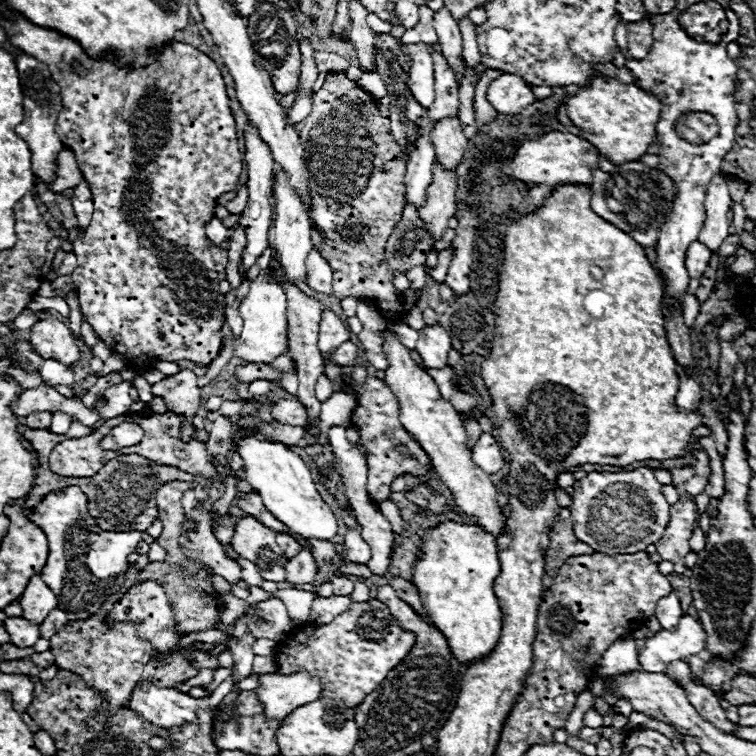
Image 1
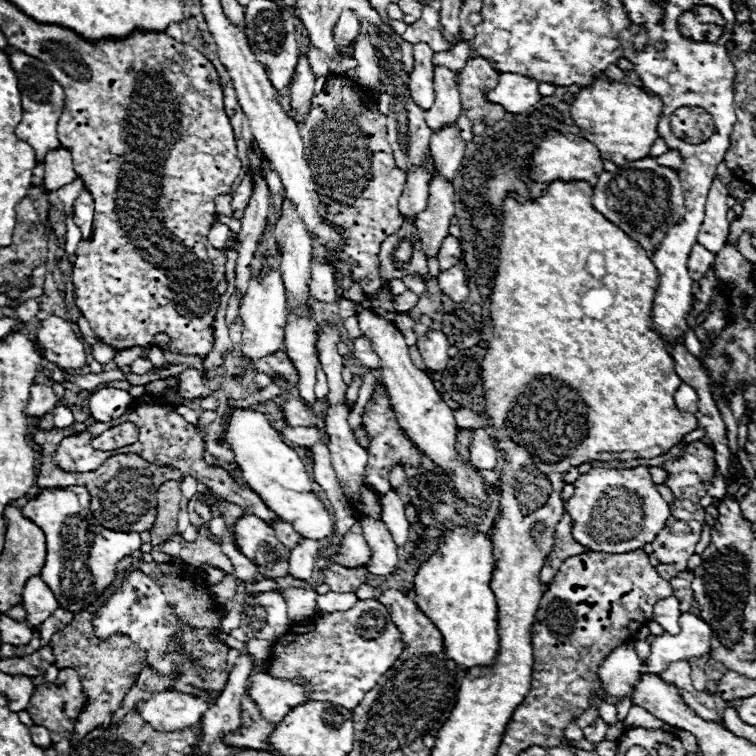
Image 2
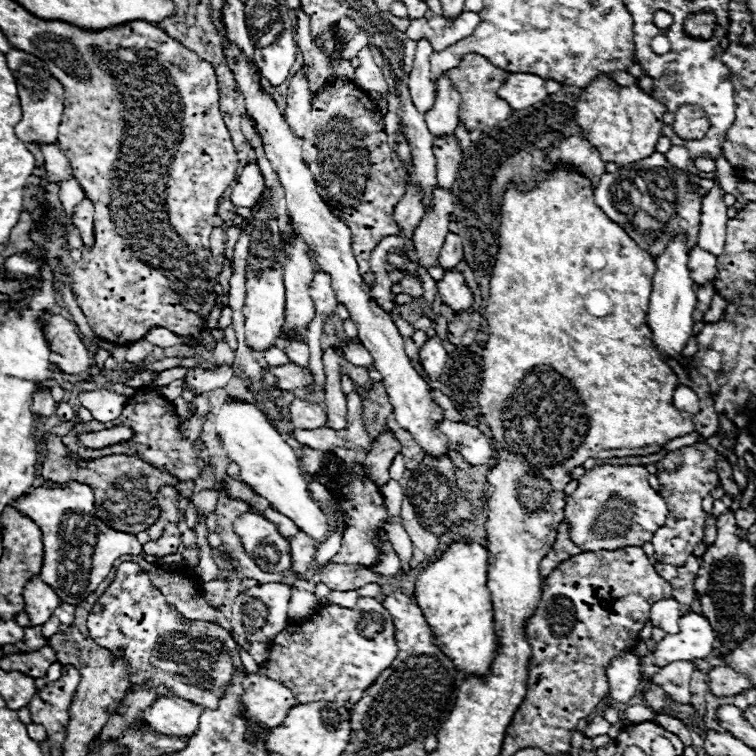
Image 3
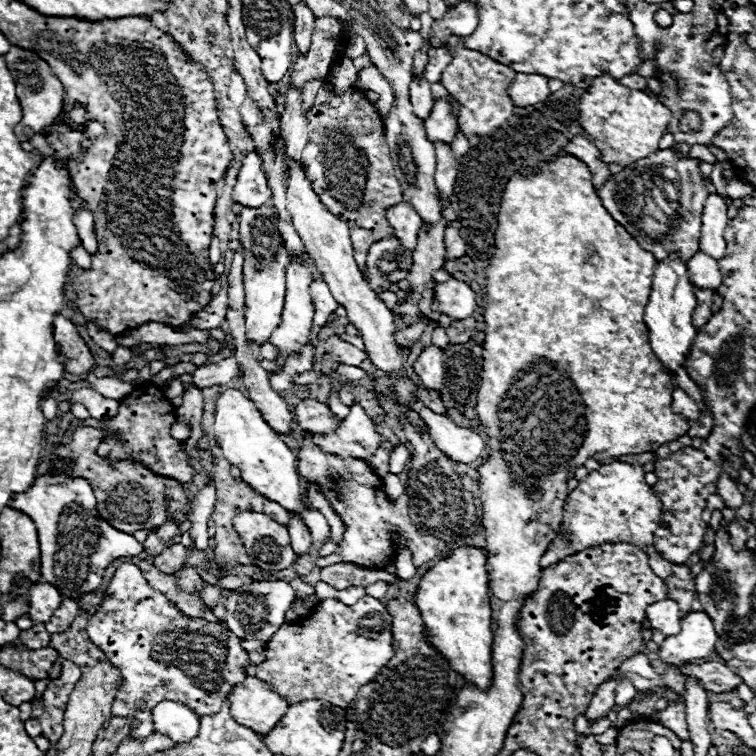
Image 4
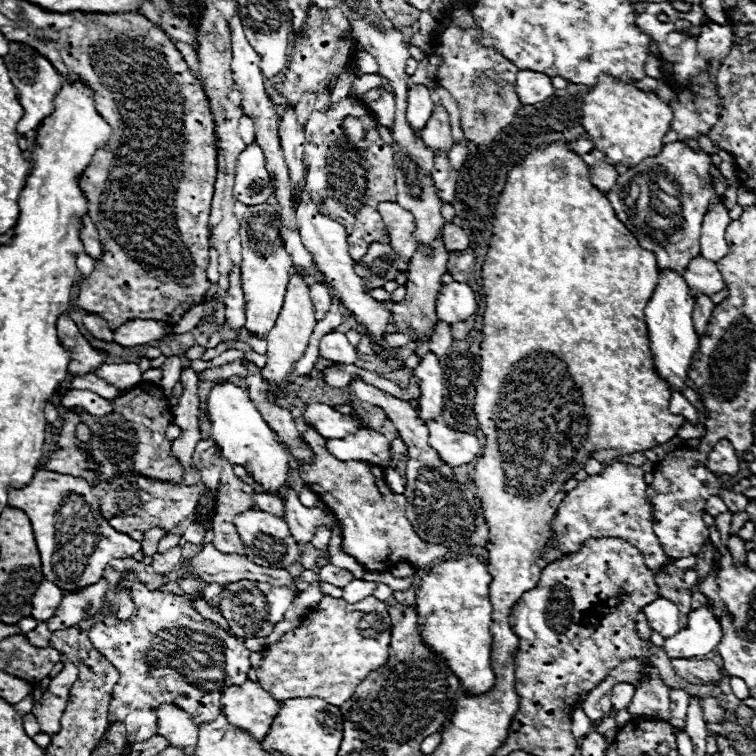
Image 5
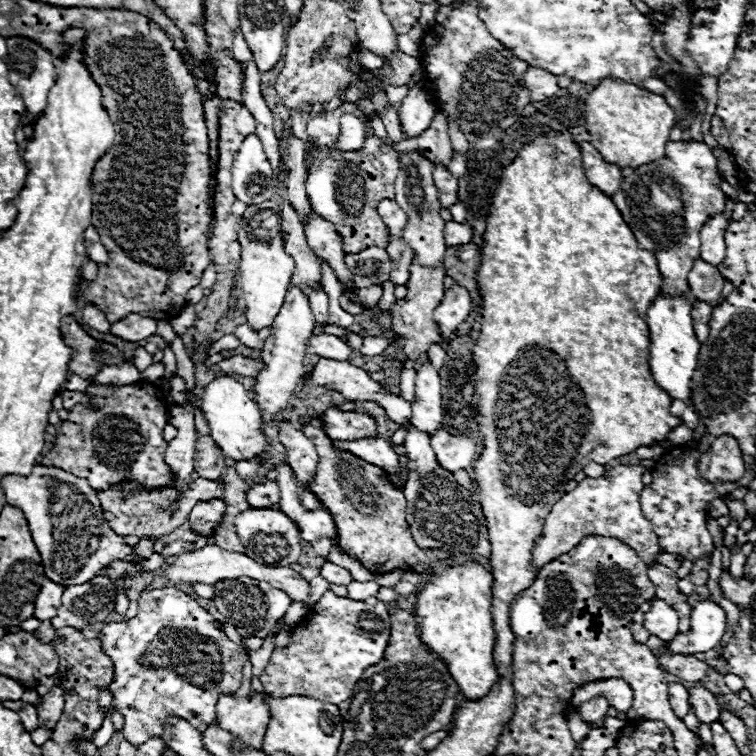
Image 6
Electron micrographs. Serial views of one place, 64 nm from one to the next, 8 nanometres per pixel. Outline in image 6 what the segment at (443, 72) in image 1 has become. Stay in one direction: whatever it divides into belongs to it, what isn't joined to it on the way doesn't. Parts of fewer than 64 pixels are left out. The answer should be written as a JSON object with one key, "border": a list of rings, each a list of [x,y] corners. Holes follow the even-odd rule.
{"border":[[[438,112],[434,116],[430,128],[424,134],[420,134],[418,138],[412,138],[412,140],[402,140],[400,144],[392,143],[392,148],[396,148],[398,152],[416,150],[418,154],[424,154],[424,158],[428,158],[432,164],[442,164],[448,168],[448,164],[452,160],[452,144],[448,138],[446,118]],[[373,115],[369,118],[368,122],[373,129],[374,135],[380,138],[385,144],[391,145],[387,138],[386,130],[382,120],[378,116]]]}

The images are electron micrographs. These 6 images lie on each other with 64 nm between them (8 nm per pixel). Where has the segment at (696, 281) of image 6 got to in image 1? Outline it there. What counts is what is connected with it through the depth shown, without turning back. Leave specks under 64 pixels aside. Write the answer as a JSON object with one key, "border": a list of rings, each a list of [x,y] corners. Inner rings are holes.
{"border":[[[698,240],[692,242],[692,246],[688,248],[688,258],[686,258],[690,278],[700,278],[708,266],[710,258],[712,258],[712,252],[702,242],[698,242]]]}

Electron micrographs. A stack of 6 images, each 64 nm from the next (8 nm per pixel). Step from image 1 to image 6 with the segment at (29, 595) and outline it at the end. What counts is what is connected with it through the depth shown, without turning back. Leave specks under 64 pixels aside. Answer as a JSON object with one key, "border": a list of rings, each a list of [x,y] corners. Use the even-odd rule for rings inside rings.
{"border":[[[46,580],[44,586],[40,588],[40,594],[36,596],[36,608],[34,608],[34,618],[38,620],[50,620],[54,618],[58,606],[60,606],[60,598],[62,598],[62,590],[64,586]]]}

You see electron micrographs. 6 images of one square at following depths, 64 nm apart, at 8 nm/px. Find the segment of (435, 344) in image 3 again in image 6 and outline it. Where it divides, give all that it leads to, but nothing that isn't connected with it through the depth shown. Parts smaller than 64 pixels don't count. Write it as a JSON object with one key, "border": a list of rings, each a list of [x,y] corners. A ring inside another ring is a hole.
{"border":[[[426,360],[416,372],[416,396],[414,402],[410,402],[412,406],[410,422],[430,436],[442,426],[440,420],[443,418],[444,408],[440,388],[442,388],[440,374]]]}

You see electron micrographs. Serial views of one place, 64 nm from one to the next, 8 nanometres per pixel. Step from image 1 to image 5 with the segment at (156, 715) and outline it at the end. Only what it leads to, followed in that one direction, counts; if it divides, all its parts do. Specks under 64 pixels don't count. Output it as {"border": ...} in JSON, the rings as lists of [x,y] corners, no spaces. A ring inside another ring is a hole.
{"border":[[[168,704],[158,710],[158,734],[164,736],[170,746],[184,748],[186,752],[192,752],[198,742],[198,726],[192,718]]]}

